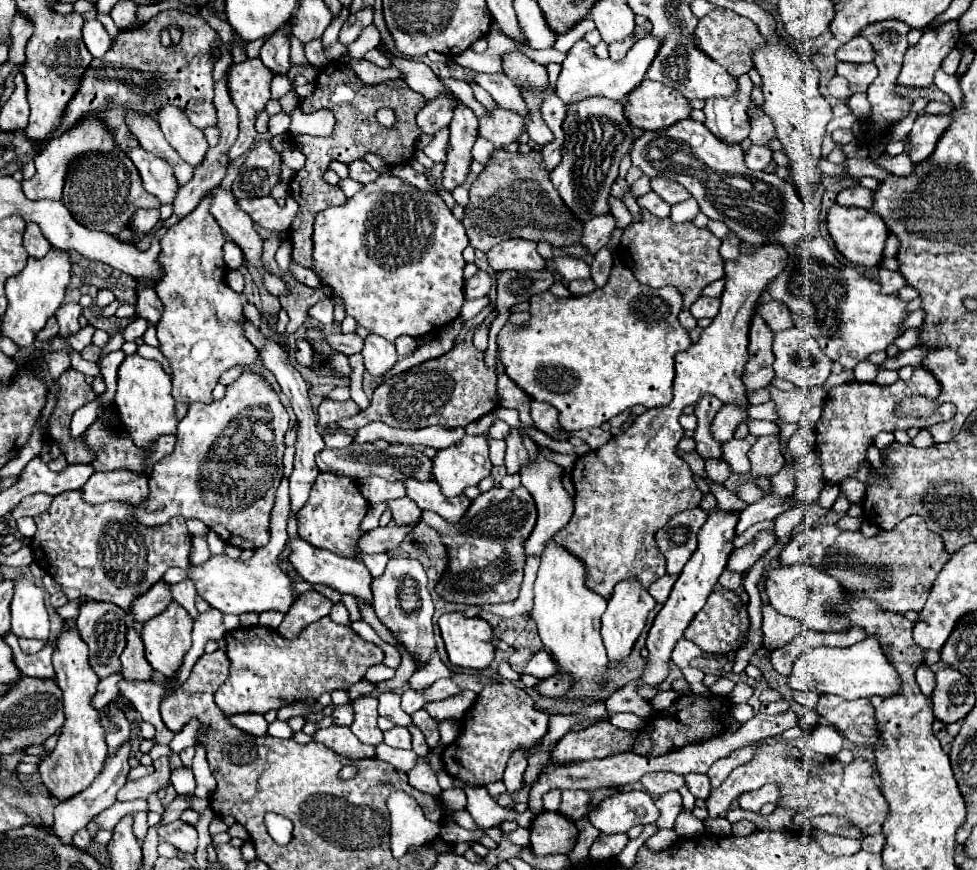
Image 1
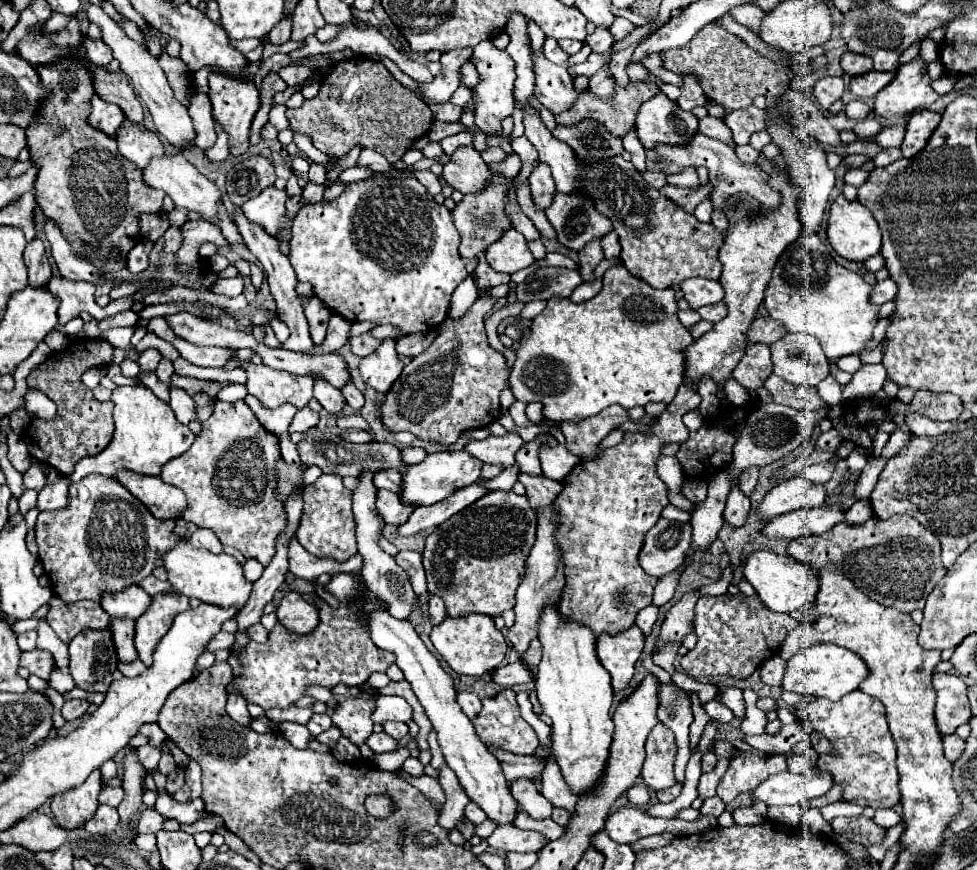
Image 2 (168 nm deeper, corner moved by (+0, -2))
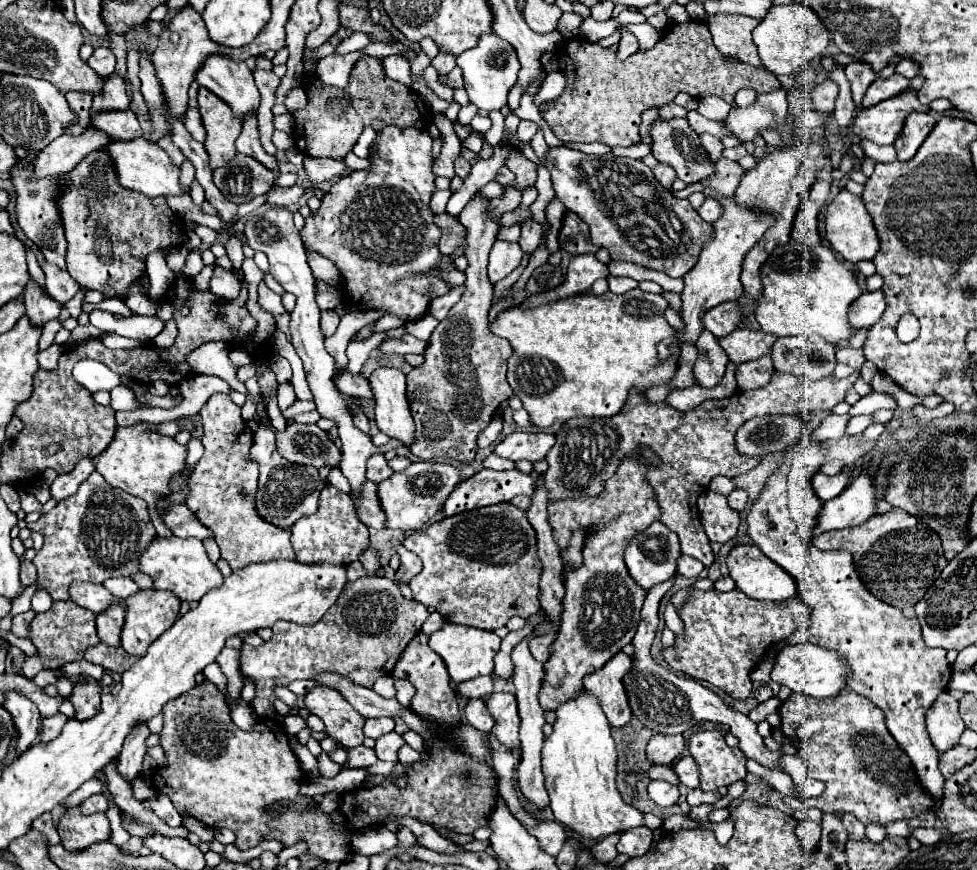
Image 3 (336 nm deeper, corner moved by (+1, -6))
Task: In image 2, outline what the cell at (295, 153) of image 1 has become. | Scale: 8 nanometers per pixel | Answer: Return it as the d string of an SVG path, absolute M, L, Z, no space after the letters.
M318 163L310 165L310 181L316 185L326 185L326 169Z

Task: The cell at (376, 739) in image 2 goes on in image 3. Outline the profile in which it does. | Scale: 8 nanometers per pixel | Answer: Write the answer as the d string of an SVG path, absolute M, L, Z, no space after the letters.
M359 745L359 747L353 747L349 749L349 761L347 765L351 769L361 769L361 767L369 767L377 761L377 755L375 755L375 749L371 747L365 747L365 745Z

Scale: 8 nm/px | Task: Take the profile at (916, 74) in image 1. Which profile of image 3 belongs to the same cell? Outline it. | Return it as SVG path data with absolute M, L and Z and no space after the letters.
M901 91L899 95L877 103L875 107L861 109L859 117L855 117L853 133L861 139L871 139L877 145L893 145L907 115L913 111L929 111L929 107L919 103L917 91Z

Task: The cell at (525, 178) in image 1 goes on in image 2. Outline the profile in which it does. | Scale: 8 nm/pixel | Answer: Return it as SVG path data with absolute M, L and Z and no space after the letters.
M492 175L492 185L488 185L484 191L480 191L480 195L464 195L464 199L460 203L456 203L456 207L452 209L452 221L462 237L458 251L464 259L478 257L480 253L486 251L488 245L492 245L496 239L500 239L500 235L504 231L512 229L512 223L504 213L506 183L508 183L508 179Z

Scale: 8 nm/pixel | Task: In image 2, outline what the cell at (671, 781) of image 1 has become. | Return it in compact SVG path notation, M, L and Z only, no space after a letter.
M658 723L646 741L646 761L642 767L642 777L646 785L654 791L668 789L676 783L672 775L674 757L676 757L676 737L668 727Z

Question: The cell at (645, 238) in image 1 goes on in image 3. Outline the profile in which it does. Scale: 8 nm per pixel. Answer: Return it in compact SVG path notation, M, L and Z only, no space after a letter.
M549 147L545 167L551 173L555 197L573 213L577 213L591 229L591 241L597 247L605 247L613 261L629 261L647 269L661 271L669 277L685 277L699 261L699 253L707 241L711 241L713 225L705 223L687 199L677 199L663 189L653 171L637 159L607 155L587 155L567 147Z

